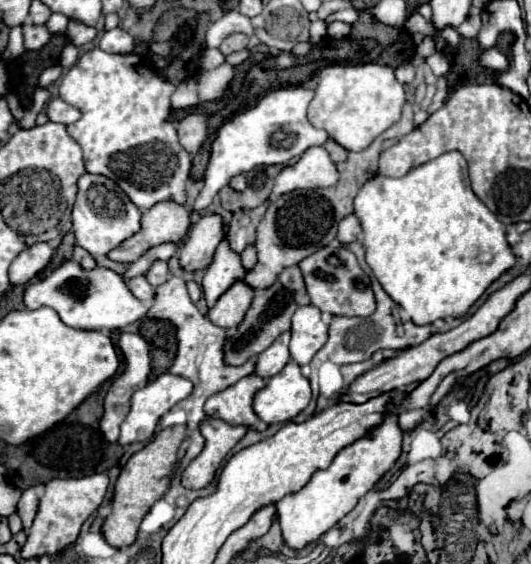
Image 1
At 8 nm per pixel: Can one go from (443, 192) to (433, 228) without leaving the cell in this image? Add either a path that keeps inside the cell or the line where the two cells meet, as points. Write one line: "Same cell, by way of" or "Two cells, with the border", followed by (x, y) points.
Same cell, by way of (435, 210)

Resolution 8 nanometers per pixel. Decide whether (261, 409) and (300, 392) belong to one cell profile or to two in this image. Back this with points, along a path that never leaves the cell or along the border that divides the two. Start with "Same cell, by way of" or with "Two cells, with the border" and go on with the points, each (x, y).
Same cell, by way of (286, 400), (298, 386)

